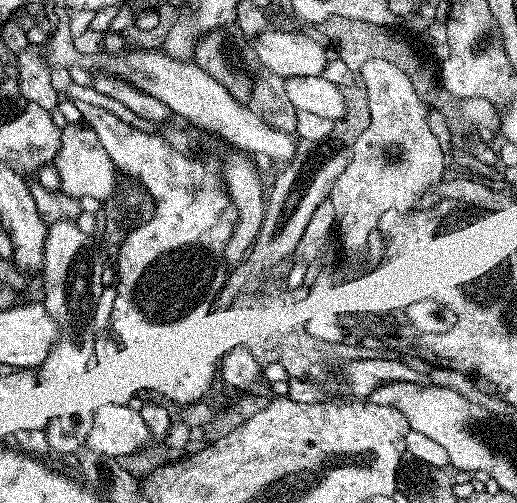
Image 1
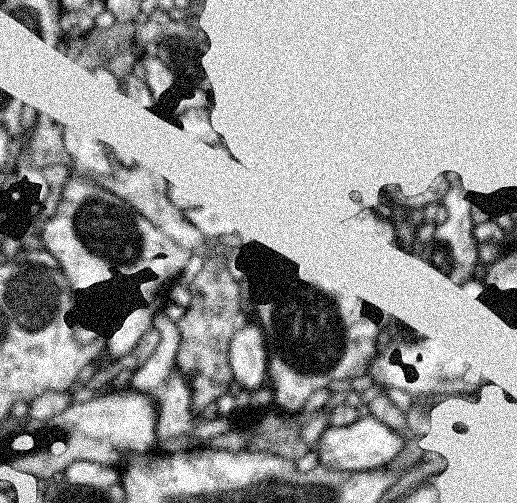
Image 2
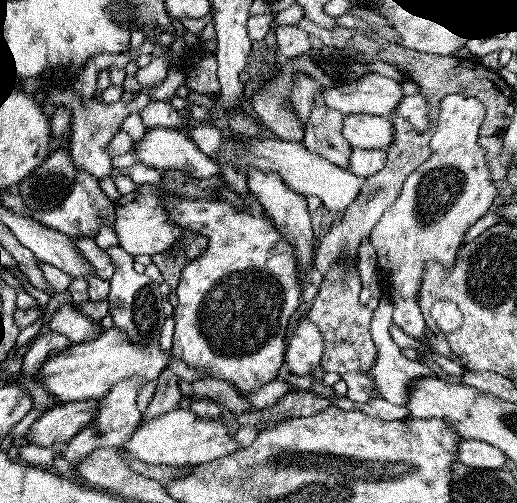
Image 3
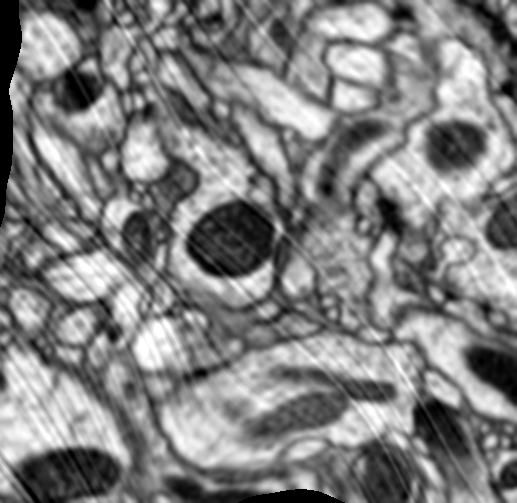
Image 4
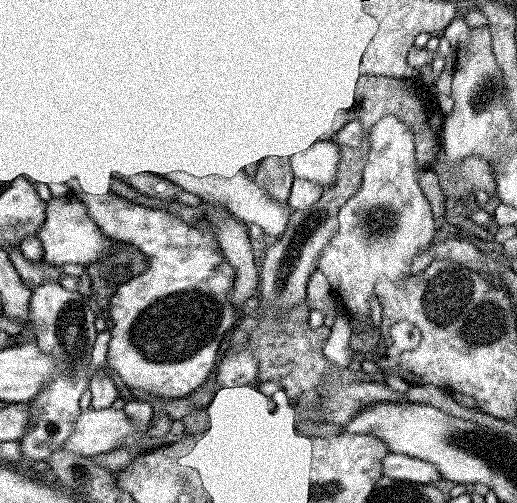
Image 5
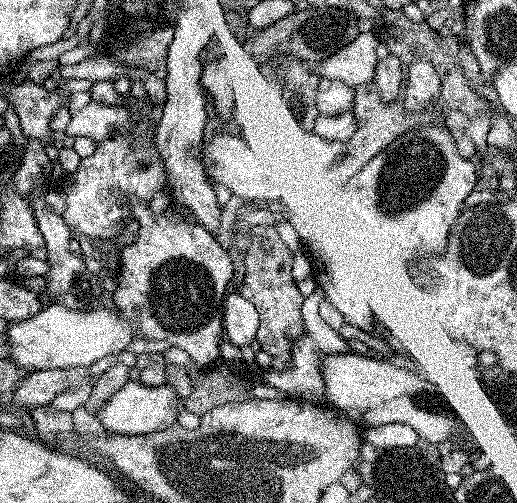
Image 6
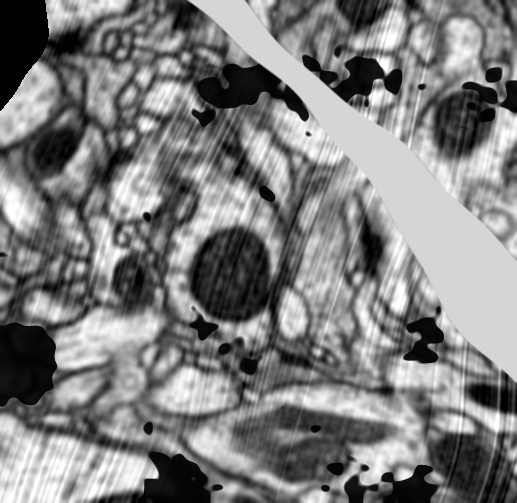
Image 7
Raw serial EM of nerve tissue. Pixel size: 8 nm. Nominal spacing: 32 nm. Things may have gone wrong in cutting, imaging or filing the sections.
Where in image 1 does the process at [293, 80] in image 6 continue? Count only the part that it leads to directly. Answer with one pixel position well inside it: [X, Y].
[274, 109]

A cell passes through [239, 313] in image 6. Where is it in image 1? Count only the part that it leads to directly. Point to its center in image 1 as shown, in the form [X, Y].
[241, 371]

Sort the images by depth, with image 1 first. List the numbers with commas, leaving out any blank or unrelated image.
1, 5, 4, 3, 7, 2, 6

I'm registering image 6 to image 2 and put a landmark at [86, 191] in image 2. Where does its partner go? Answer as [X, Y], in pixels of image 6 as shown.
[429, 131]

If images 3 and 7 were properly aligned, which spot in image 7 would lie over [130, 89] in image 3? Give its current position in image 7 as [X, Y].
[139, 47]

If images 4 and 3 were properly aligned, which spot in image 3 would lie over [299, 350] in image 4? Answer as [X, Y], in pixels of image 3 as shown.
[301, 432]

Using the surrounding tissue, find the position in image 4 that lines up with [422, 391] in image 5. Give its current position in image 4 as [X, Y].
[458, 303]

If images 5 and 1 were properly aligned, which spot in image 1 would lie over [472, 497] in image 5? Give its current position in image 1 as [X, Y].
[475, 485]

